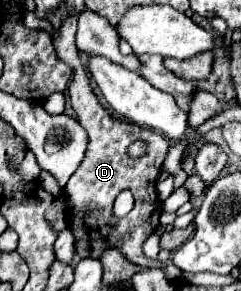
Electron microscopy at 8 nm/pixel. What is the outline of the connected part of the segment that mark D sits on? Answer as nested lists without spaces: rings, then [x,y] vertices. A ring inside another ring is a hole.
[[[65,17],[59,29],[59,37],[53,41],[57,57],[75,69],[73,81],[69,85],[69,99],[77,113],[77,121],[87,129],[89,135],[87,157],[83,159],[83,165],[73,173],[63,193],[69,229],[75,235],[75,249],[81,259],[99,259],[103,251],[117,247],[127,257],[127,261],[135,265],[162,268],[163,264],[158,259],[150,260],[143,255],[143,243],[159,227],[163,203],[159,201],[155,183],[169,149],[169,139],[161,137],[161,133],[153,129],[139,127],[135,123],[125,123],[109,115],[109,111],[99,103],[97,95],[93,93],[93,87],[89,85],[89,77],[85,73],[85,67],[79,59],[79,49],[75,45],[75,33],[77,33],[77,17]],[[133,141],[147,143],[145,155],[137,159],[131,159],[127,155],[127,147]],[[123,189],[129,189],[133,193],[135,207],[125,217],[117,219],[113,215],[113,201]]]

